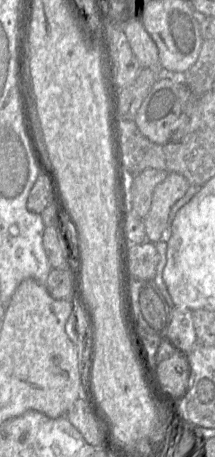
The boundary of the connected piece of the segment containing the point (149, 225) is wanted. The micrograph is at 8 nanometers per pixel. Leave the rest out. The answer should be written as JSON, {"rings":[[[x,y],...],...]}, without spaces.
{"rings":[[[172,172],[155,187],[150,211],[143,219],[146,241],[157,243],[160,240],[172,206],[186,194],[190,186],[183,175]]]}

